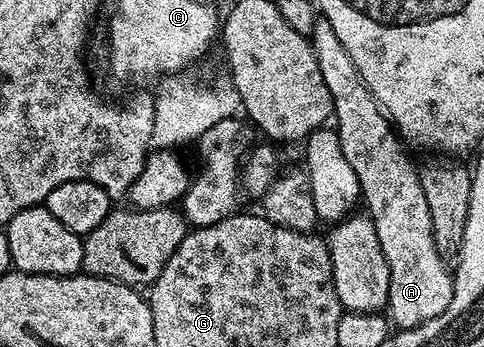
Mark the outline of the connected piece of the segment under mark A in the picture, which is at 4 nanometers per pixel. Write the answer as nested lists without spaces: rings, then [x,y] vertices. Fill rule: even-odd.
[[[322,18],[316,19],[313,34],[309,38],[311,49],[317,58],[317,67],[321,70],[321,78],[325,78],[325,86],[329,86],[329,94],[333,98],[333,120],[337,125],[341,154],[349,166],[353,166],[353,174],[357,174],[361,204],[366,215],[375,221],[377,238],[381,242],[381,250],[385,250],[385,262],[389,262],[389,298],[386,311],[389,320],[396,329],[416,328],[429,318],[437,318],[449,306],[453,298],[452,269],[448,261],[437,254],[437,246],[433,242],[433,221],[429,219],[429,202],[425,202],[425,190],[421,190],[419,168],[403,153],[404,145],[397,135],[386,112],[380,108],[375,95],[365,86],[357,66],[353,66],[353,58],[349,58],[349,50],[341,46],[341,38],[337,38],[333,26]]]

